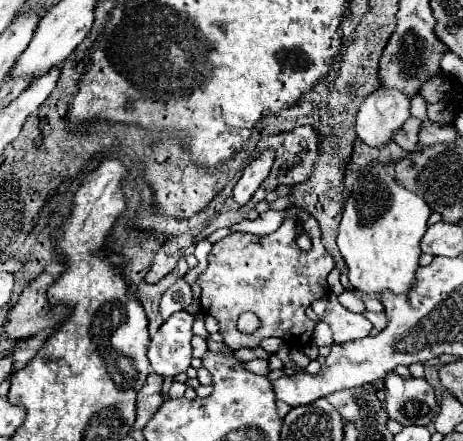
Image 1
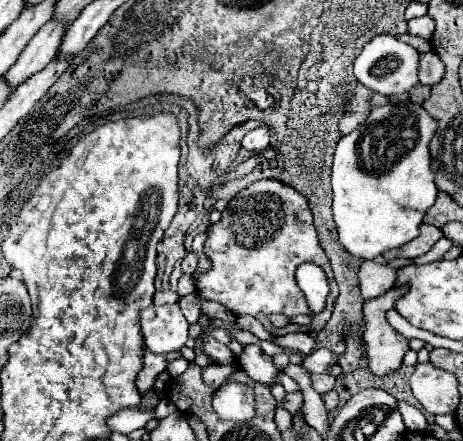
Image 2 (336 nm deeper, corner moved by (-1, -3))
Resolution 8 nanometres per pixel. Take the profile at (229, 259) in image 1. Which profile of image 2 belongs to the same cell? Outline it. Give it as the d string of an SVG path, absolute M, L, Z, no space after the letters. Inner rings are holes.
M259 180L241 190L223 210L223 218L217 224L211 224L209 230L211 234L205 240L203 252L211 260L211 268L197 280L197 292L205 300L223 304L235 316L247 314L257 318L275 336L285 336L291 332L315 332L329 322L339 290L333 280L329 260L319 246L307 200L295 188L279 180ZM305 262L317 264L329 282L325 310L319 314L309 310L305 294L295 282L295 268ZM271 314L287 316L289 324L283 328L273 326L269 320ZM299 314L311 316L313 322L307 326L293 322L293 318Z

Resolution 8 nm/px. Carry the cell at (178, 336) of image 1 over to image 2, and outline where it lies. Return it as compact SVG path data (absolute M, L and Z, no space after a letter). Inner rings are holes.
M179 304L145 308L141 312L141 330L145 346L155 354L177 352L189 338L189 322L185 320Z

